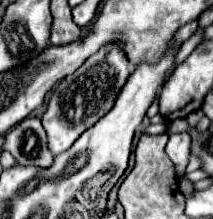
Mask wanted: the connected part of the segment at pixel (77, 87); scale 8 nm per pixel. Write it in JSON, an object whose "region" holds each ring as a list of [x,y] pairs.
{"region":[[[113,41],[109,45],[103,45],[75,73],[65,77],[55,87],[55,91],[49,99],[47,111],[41,119],[41,123],[49,135],[49,149],[55,155],[67,151],[85,129],[95,125],[113,107],[113,101],[115,101],[119,89],[125,85],[129,73],[131,73],[131,67],[125,57],[123,45],[119,41]]]}

